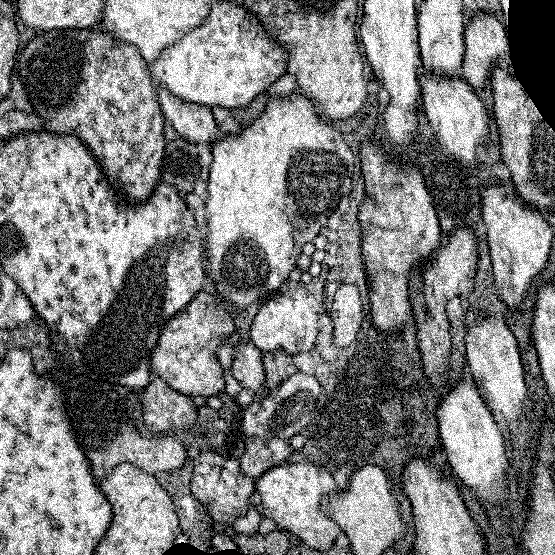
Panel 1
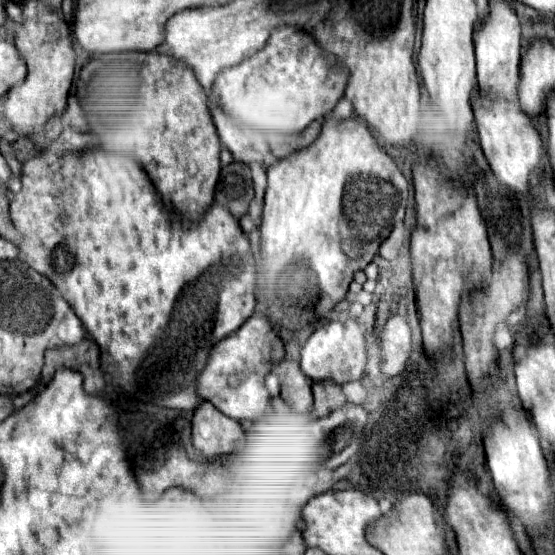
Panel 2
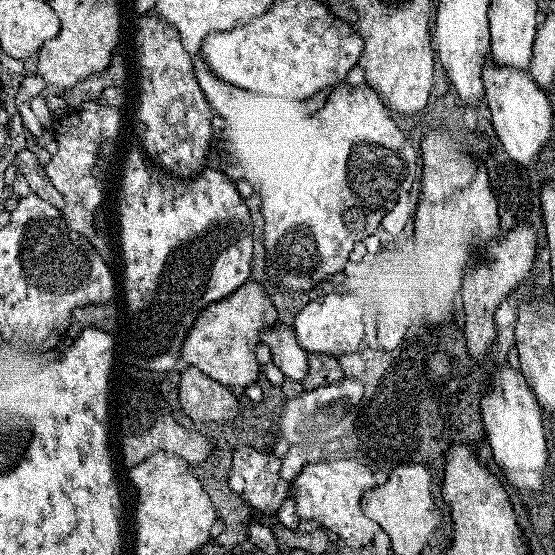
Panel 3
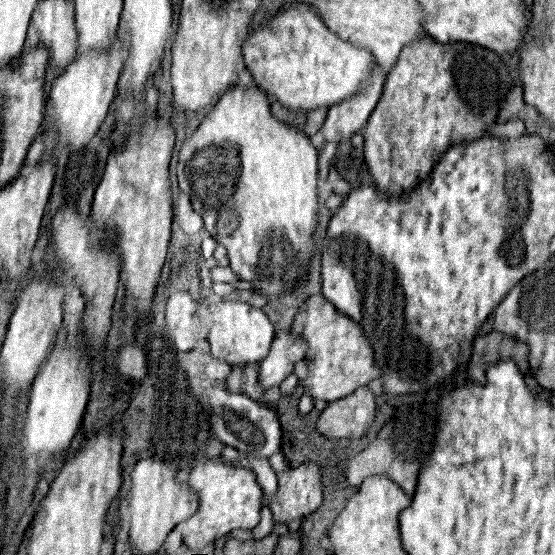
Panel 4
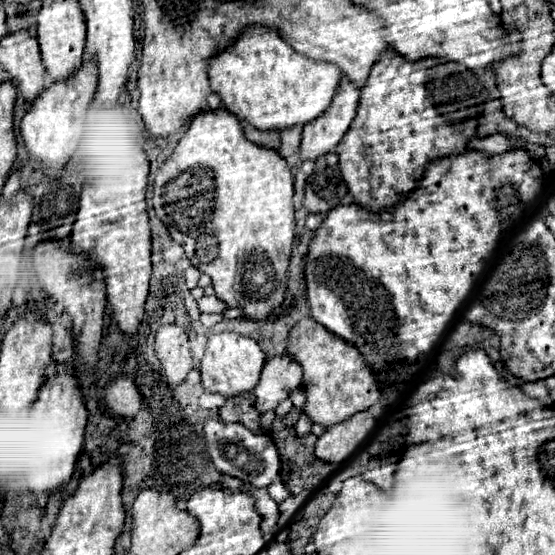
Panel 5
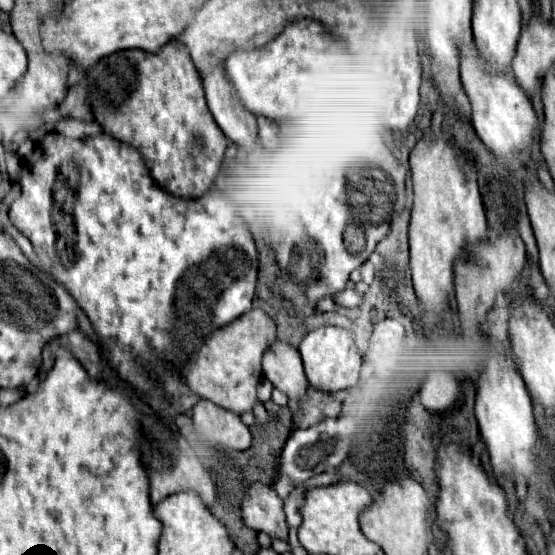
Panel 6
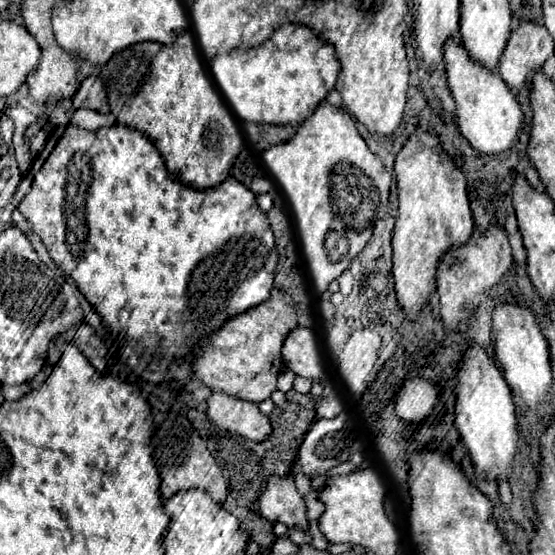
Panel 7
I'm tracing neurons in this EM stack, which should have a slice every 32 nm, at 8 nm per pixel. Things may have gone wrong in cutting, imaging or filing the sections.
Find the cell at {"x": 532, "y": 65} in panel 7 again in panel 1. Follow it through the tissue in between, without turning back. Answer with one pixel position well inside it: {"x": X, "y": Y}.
{"x": 486, "y": 40}

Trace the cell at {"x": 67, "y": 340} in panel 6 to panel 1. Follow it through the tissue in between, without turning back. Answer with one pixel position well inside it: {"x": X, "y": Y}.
{"x": 35, "y": 338}

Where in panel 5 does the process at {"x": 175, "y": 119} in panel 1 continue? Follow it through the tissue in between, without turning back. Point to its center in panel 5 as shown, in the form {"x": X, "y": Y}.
{"x": 322, "y": 134}

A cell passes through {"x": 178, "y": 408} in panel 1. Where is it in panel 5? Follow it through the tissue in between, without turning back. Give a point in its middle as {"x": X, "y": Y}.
{"x": 348, "y": 442}

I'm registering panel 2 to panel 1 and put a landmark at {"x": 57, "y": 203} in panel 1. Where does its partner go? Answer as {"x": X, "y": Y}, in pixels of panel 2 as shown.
{"x": 110, "y": 226}

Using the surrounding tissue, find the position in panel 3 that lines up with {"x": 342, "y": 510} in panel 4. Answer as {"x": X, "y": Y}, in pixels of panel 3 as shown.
{"x": 206, "y": 491}

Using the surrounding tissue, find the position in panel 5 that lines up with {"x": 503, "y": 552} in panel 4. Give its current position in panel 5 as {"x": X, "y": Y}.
{"x": 490, "y": 547}

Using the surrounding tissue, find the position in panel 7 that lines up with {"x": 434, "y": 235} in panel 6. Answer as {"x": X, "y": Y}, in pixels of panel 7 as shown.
{"x": 418, "y": 243}

